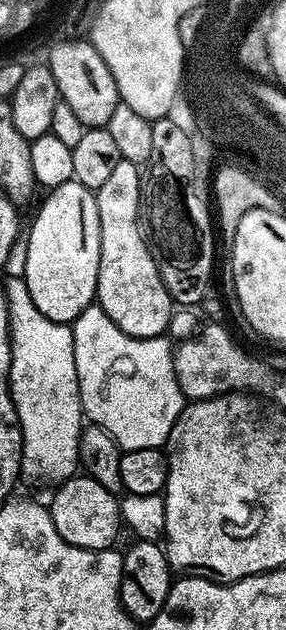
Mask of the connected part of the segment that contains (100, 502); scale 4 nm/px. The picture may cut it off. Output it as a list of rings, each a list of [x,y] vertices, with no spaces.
[[[88,475],[68,477],[58,487],[60,489],[52,495],[51,501],[49,500],[53,527],[57,527],[57,535],[61,535],[61,539],[65,539],[65,543],[69,543],[73,547],[82,549],[112,548],[116,544],[115,540],[119,537],[119,527],[121,528],[120,498],[103,487],[97,479]]]

